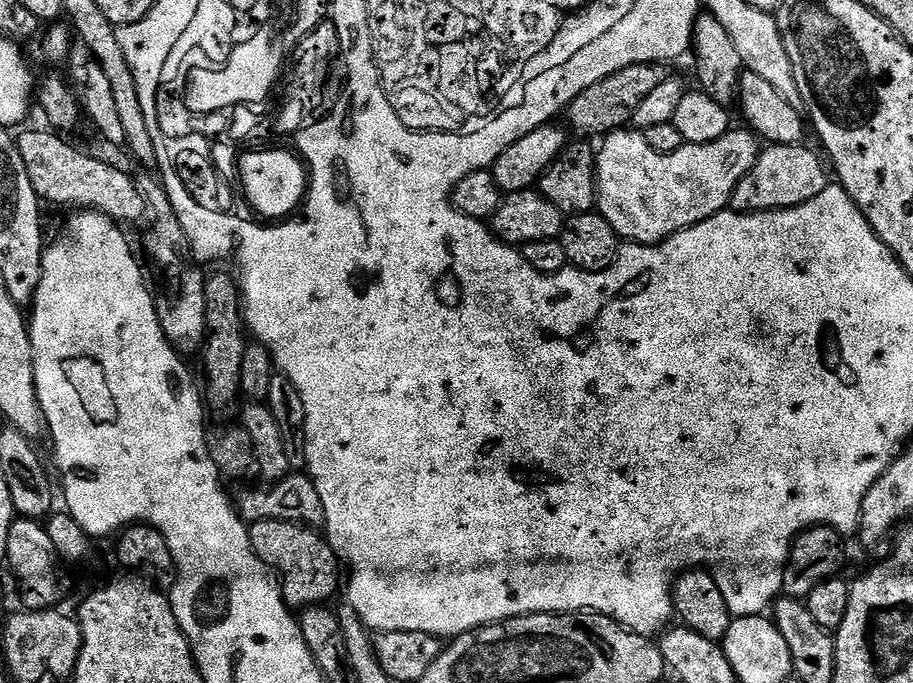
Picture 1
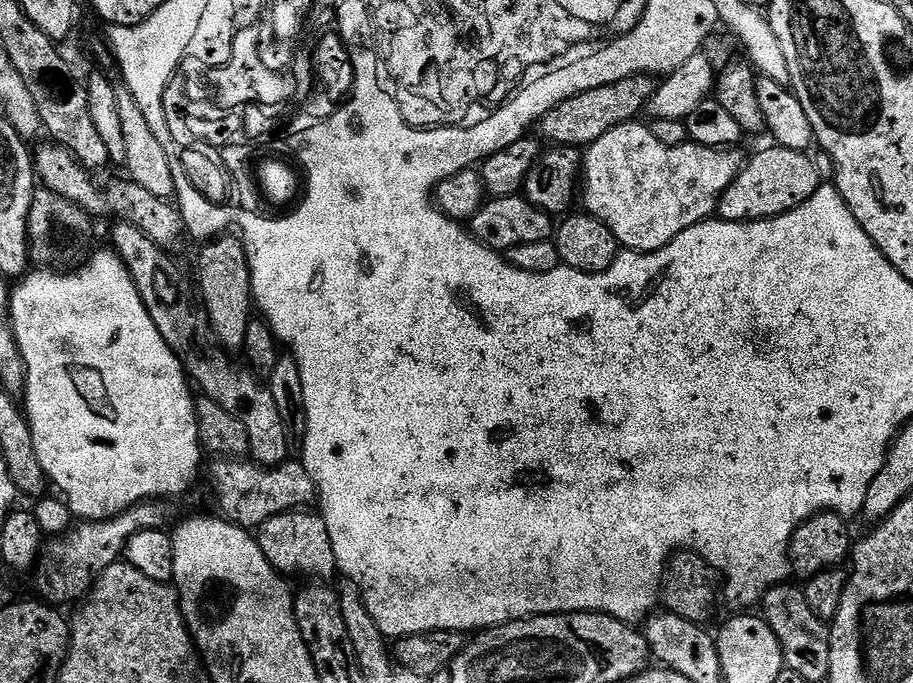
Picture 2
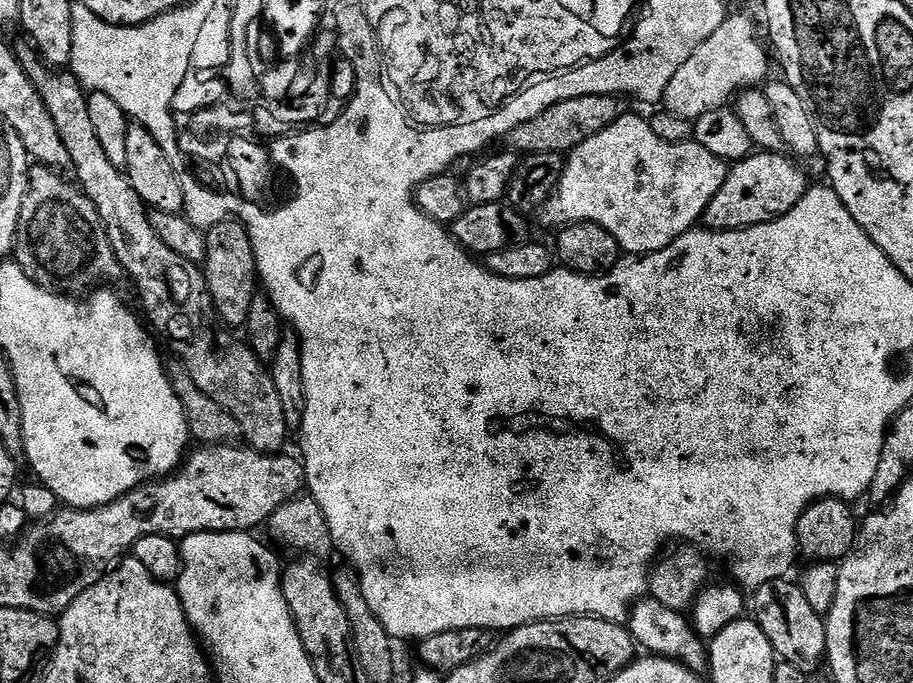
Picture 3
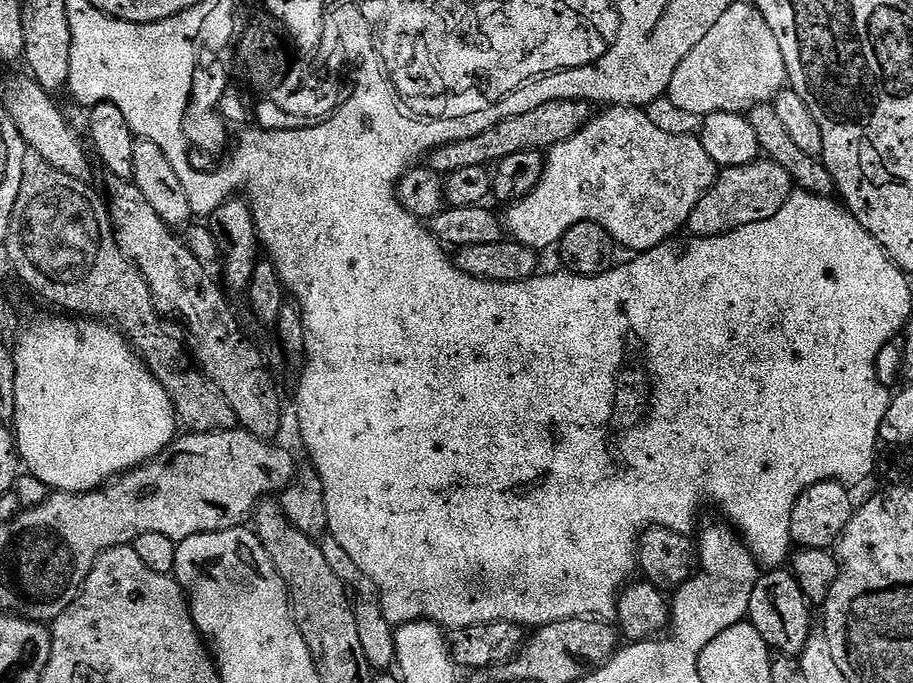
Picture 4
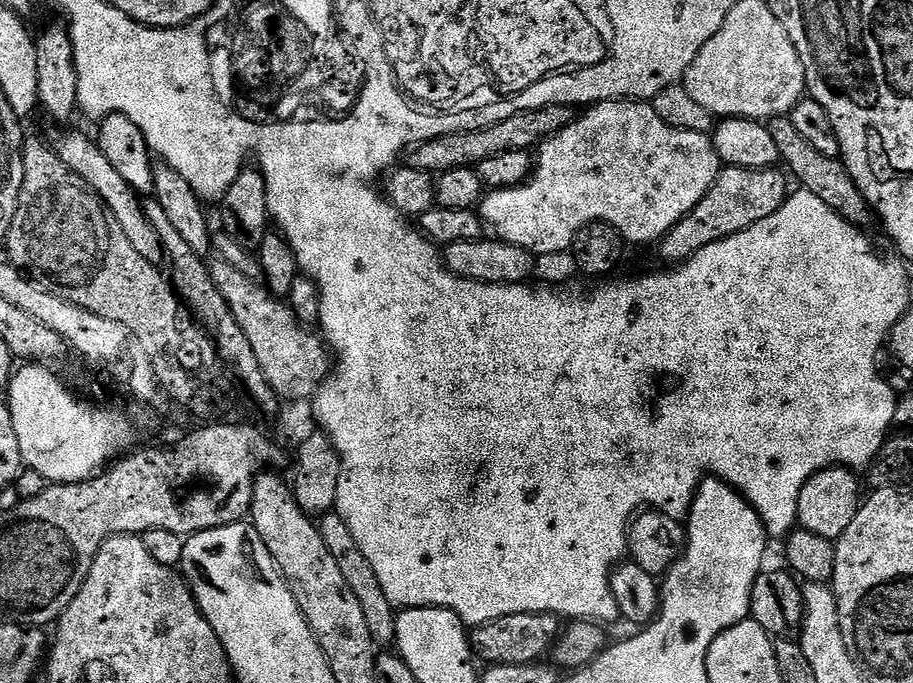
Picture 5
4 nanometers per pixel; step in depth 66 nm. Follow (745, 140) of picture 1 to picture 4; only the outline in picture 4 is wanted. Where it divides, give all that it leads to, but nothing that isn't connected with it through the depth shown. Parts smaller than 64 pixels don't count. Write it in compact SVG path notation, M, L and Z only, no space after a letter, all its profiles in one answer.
M609 107L593 117L587 126L574 134L566 142L554 146L547 153L544 172L538 186L524 200L515 201L506 216L506 232L517 244L542 250L555 249L560 240L578 222L594 222L602 226L616 240L621 249L629 248L629 253L648 252L667 244L679 228L688 223L694 206L716 183L718 169L706 154L699 135L671 136L658 130L650 122L643 108Z

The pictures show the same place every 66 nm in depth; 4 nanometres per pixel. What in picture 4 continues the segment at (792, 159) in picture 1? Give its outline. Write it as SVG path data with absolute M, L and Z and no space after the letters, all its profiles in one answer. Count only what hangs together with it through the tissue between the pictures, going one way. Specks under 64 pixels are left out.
M767 158L755 160L753 164L741 168L723 169L711 190L702 197L698 206L694 206L686 225L687 231L692 231L691 235L696 238L721 236L754 222L766 222L766 218L774 218L774 214L786 206L793 191L792 176Z

